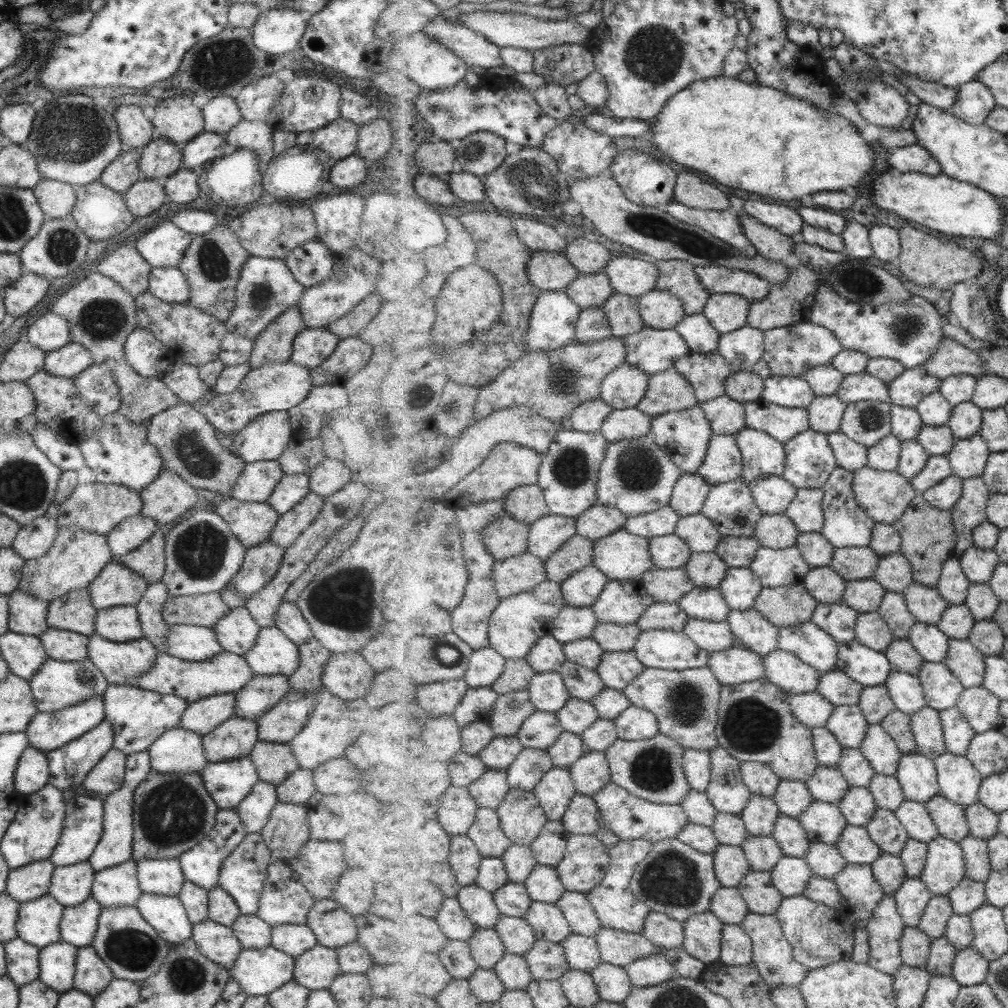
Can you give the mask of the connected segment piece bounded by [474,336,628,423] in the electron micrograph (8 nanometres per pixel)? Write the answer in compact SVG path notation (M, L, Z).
M615 336L591 343L573 342L557 350L526 352L493 382L480 387L474 419L514 406L530 406L553 422L565 423L580 404L600 398L605 377L625 364L627 355L625 341Z

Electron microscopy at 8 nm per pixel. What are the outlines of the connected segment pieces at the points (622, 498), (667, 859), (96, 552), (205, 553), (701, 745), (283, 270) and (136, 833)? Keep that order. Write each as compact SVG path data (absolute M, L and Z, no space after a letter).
M651 435L609 443L597 483L598 503L617 508L628 517L645 515L670 505L674 488L685 474L671 457Z
M678 838L665 839L653 843L652 851L647 859L642 860L632 876L631 889L634 896L648 905L651 911L663 912L681 923L689 921L699 913L708 912L712 906L712 899L723 885L716 875L714 853L701 852L690 844Z
M71 527L59 528L53 544L43 556L24 561L17 589L33 598L49 602L71 590L86 587L111 559L113 556L105 536Z
M197 512L165 534L164 569L160 581L173 597L219 593L239 571L246 549L216 513Z
M645 667L644 671L623 692L632 701L632 704L647 708L658 719L660 732L678 740L685 748L712 751L720 746L716 735L717 725L720 723L720 704L722 682L716 677L711 667L688 668L673 670Z
M249 256L234 288L234 307L224 322L227 332L255 340L274 318L296 304L303 291L304 286L294 279L283 259Z
M150 770L133 793L132 859L137 863L144 858L178 858L214 827L217 811L196 772L161 774Z

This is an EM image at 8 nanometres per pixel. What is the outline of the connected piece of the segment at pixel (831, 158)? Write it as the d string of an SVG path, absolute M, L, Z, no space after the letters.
M713 77L712 79L703 79L689 84L689 88L681 90L668 103L665 103L664 109L659 113L659 116L656 116L651 121L652 136L650 141L667 158L671 158L671 160L688 169L699 170L699 172L703 172L703 174L710 176L725 186L755 192L772 199L797 200L803 198L805 194L815 194L817 190L841 191L847 186L859 186L873 172L874 162L876 161L876 152L874 152L873 147L864 139L864 136L859 132L859 128L843 118L843 116L828 112L828 110L822 110L822 108L814 106L812 102L789 97L784 91L762 86L757 84L757 82L747 84L747 82L742 82L737 77Z

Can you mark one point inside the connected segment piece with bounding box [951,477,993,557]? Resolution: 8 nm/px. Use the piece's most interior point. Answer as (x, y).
(971, 510)

